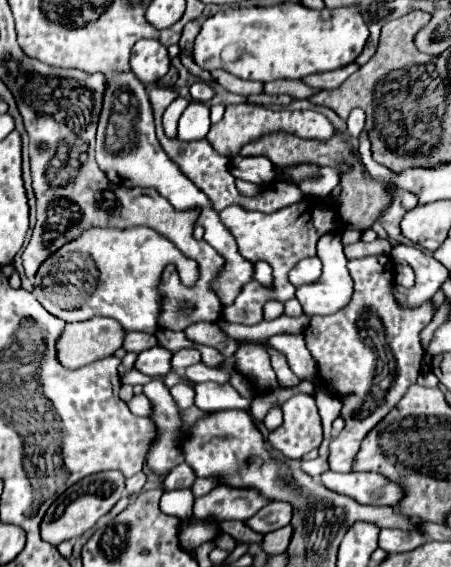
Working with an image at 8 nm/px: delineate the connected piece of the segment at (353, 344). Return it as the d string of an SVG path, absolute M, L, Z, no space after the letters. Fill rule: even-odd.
M386 254L349 260L347 269L355 282L351 304L347 304L345 308L341 308L331 316L317 316L315 320L309 322L309 326L303 332L305 344L313 360L317 362L317 376L321 384L333 388L335 396L343 404L341 418L345 420L345 428L337 436L333 436L329 444L329 468L333 472L351 472L353 456L357 454L363 436L403 398L407 388L417 382L417 376L421 372L423 348L419 344L417 334L431 322L435 314L435 304L433 300L427 300L417 308L401 308L401 304L397 304L393 296L393 262L391 261L391 257Z

